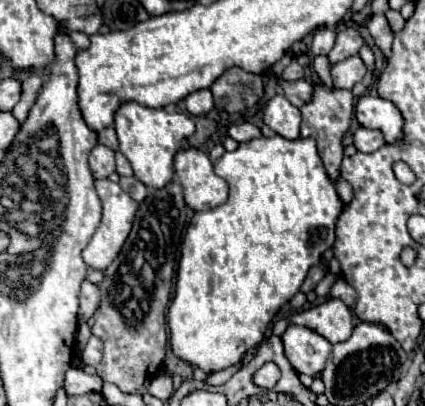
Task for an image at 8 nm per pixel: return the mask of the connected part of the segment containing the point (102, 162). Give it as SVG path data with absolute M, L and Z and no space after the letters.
M97 144L89 154L89 166L95 178L107 178L115 172L115 152L103 144Z

